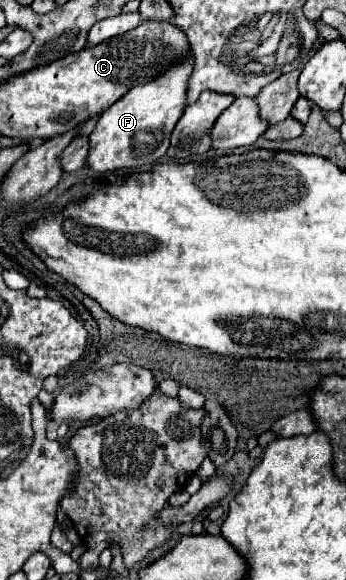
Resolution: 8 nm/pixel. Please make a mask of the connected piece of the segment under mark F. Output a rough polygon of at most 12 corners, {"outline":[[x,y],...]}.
{"outline":[[193,58],[99,116],[87,168],[151,170],[183,114]]}

